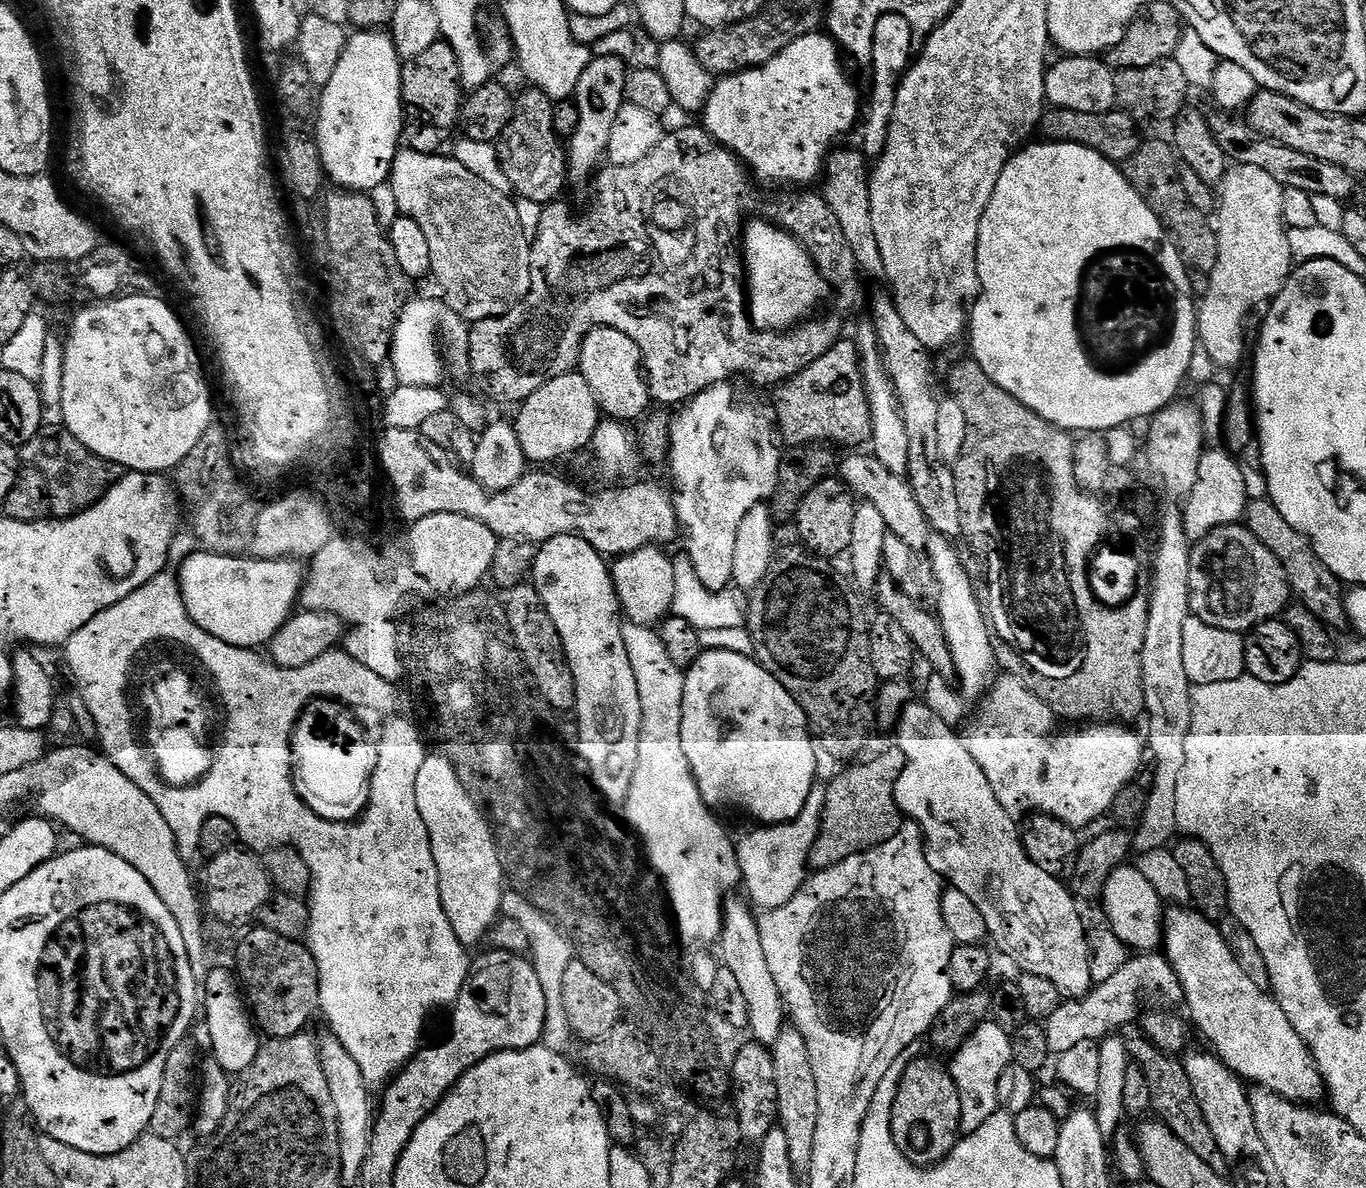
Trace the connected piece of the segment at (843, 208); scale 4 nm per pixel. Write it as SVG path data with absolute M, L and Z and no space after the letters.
M840 146L829 155L826 161L826 167L822 173L822 195L826 206L830 206L830 214L838 218L838 227L842 229L842 235L846 242L850 242L850 250L854 250L854 262L861 273L864 272L872 280L883 281L886 277L886 266L882 262L882 250L878 250L878 237L874 234L874 218L870 218L870 190L868 189L869 171L865 168L866 159L855 147L844 148Z

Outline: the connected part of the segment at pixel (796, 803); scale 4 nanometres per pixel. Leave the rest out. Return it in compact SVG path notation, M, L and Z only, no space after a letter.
M714 650L713 652L701 651L692 667L687 669L684 678L684 697L682 698L682 718L680 719L680 738L682 740L682 754L686 754L686 762L692 771L692 777L696 779L696 786L700 791L702 802L713 810L729 808L732 812L745 812L748 816L760 820L761 825L771 826L785 824L787 820L798 818L806 806L806 798L810 798L810 790L817 787L816 780L816 752L817 745L808 726L808 715L800 708L792 695L762 667L752 656L734 654L726 650Z

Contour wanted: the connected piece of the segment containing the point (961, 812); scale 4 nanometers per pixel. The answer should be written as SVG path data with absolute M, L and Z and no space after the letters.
M913 702L899 713L898 721L900 725L896 728L895 747L900 749L900 753L907 758L906 766L902 770L902 774L896 783L896 805L900 807L901 813L911 823L920 827L920 835L926 845L928 861L930 866L945 881L952 883L951 887L955 891L966 894L970 898L970 902L974 902L974 906L978 906L978 910L982 914L982 918L986 922L986 930L988 931L987 939L996 943L996 948L1008 960L1013 960L1020 967L1021 973L1029 972L1030 974L1038 974L1038 978L1047 978L1049 982L1054 982L1054 986L1058 986L1061 997L1064 1000L1081 1000L1083 996L1087 996L1092 991L1094 985L1092 975L1090 974L1090 954L1088 953L1088 932L1084 928L1084 920L1080 917L1081 905L1078 903L1076 896L1070 891L1069 885L1065 883L1061 877L1046 874L1046 870L1042 870L1038 866L1034 866L1031 858L1024 853L1024 843L1020 840L1021 829L1015 824L1013 813L1006 811L998 802L998 798L994 794L994 790L990 786L990 782L986 778L986 774L982 774L982 770L978 766L978 762L974 762L974 758L970 758L970 750L964 744L961 733L958 732L951 724L947 724L934 712L928 708L924 702Z

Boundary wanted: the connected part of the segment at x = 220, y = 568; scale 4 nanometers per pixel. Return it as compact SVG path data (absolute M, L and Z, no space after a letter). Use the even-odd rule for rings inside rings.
M196 550L193 556L185 558L184 565L178 571L180 593L184 596L184 605L190 618L199 628L206 630L206 634L214 634L214 638L235 648L260 650L269 645L273 636L294 615L302 587L302 568L296 564L299 563L292 558L257 560L244 556L219 556L213 552Z

